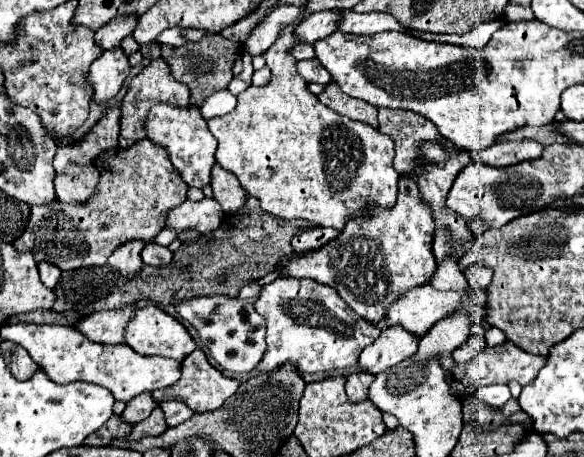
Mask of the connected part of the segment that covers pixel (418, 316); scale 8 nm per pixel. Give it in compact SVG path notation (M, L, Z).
M431 284L415 286L411 290L407 290L403 296L399 296L395 300L395 304L387 308L385 322L387 322L387 326L403 326L413 336L423 336L439 318L449 316L453 310L469 310L473 322L477 326L481 326L483 330L487 330L487 322L485 322L487 294L485 294L485 290L467 290L463 294L461 292L439 292Z

